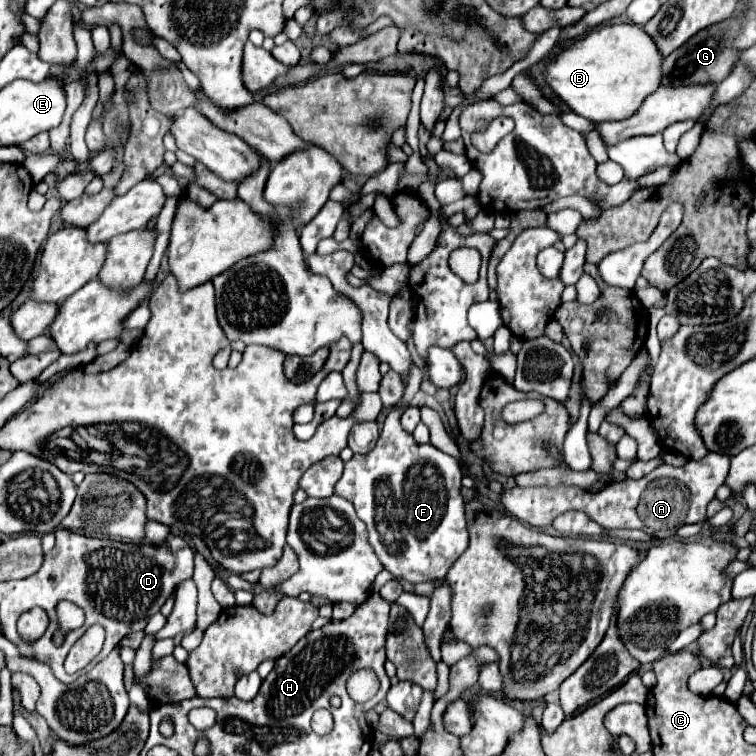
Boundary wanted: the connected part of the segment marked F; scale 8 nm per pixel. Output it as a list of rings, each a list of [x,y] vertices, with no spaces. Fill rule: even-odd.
[[[401,399],[387,415],[377,447],[367,455],[353,455],[351,461],[345,463],[343,477],[337,483],[337,495],[349,499],[355,505],[357,517],[363,519],[369,531],[369,543],[375,549],[383,567],[409,583],[423,583],[443,579],[449,567],[459,559],[459,555],[467,549],[467,521],[465,521],[465,501],[461,495],[461,467],[455,457],[439,451],[437,447],[425,443],[415,443],[413,435],[403,431],[401,427],[401,411],[409,405]]]

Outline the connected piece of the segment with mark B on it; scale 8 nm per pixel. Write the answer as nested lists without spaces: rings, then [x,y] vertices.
[[[613,23],[561,47],[547,63],[543,75],[553,95],[573,113],[589,121],[617,121],[633,115],[643,99],[661,85],[661,61],[657,45],[641,27]]]

